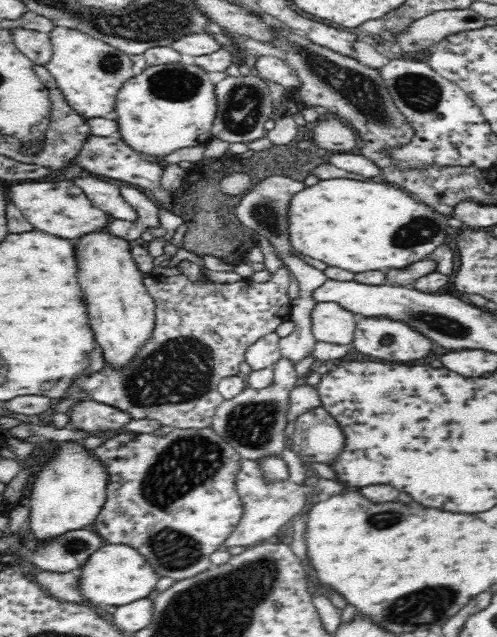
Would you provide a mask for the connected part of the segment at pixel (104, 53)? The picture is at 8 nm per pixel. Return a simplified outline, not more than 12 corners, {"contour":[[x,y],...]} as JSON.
{"contour":[[54,26],[46,67],[85,119],[113,112],[131,56]]}

